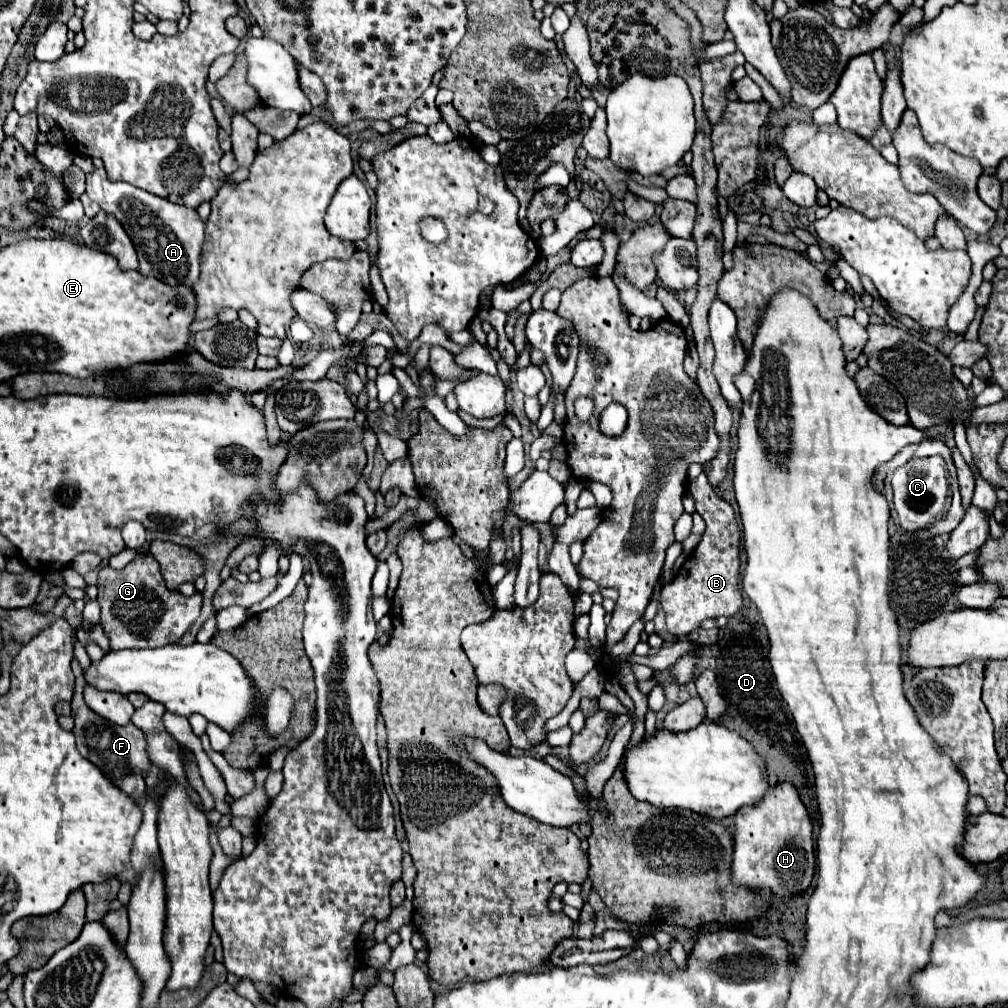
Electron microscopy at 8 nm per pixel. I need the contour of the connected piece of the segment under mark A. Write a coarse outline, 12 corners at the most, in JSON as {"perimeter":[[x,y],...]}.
{"perimeter":[[126,182],[86,194],[130,236],[140,274],[194,286],[204,222]]}

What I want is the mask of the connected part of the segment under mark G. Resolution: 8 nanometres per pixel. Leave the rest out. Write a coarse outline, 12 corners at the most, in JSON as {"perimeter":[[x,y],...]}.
{"perimeter":[[152,554],[98,572],[112,650],[176,644],[202,592],[170,592]]}

